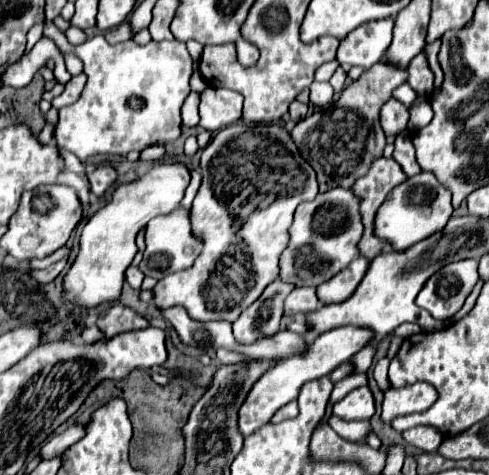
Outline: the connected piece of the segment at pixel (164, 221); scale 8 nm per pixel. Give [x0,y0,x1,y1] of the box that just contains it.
[139,209,201,279]

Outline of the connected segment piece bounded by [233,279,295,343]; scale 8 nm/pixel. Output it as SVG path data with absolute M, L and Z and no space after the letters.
M275 279L271 285L267 285L263 295L235 321L235 339L239 343L253 343L263 335L273 335L283 317L283 299L287 299L293 289L295 287L291 287L291 283L283 283L281 279Z

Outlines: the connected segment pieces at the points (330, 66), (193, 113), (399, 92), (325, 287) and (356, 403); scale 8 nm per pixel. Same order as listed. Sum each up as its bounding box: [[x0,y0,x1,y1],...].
[[315,59,339,82],[181,91,199,127],[393,83,417,107],[317,257,369,303],[333,387,375,421]]

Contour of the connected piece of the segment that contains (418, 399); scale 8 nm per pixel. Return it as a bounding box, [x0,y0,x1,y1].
[381,383,437,425]

